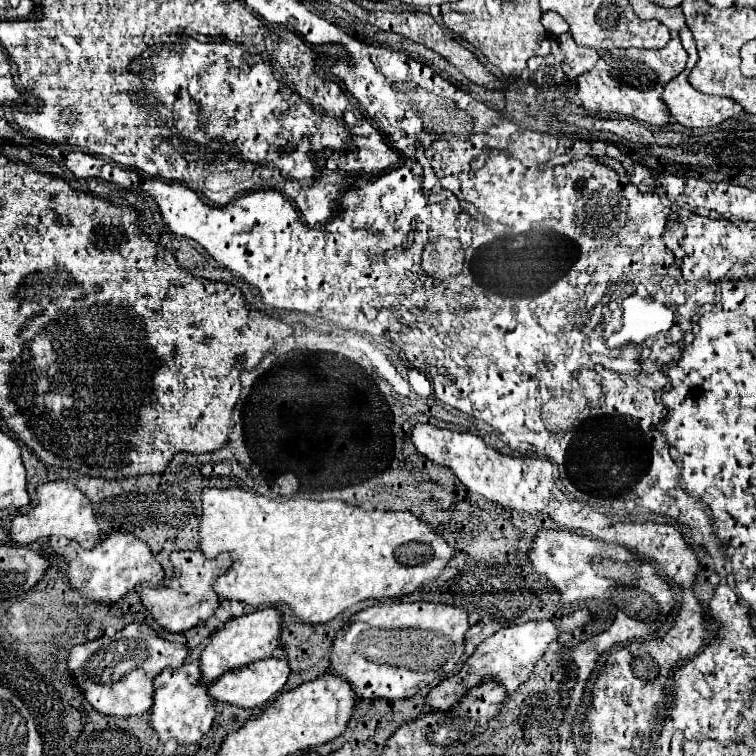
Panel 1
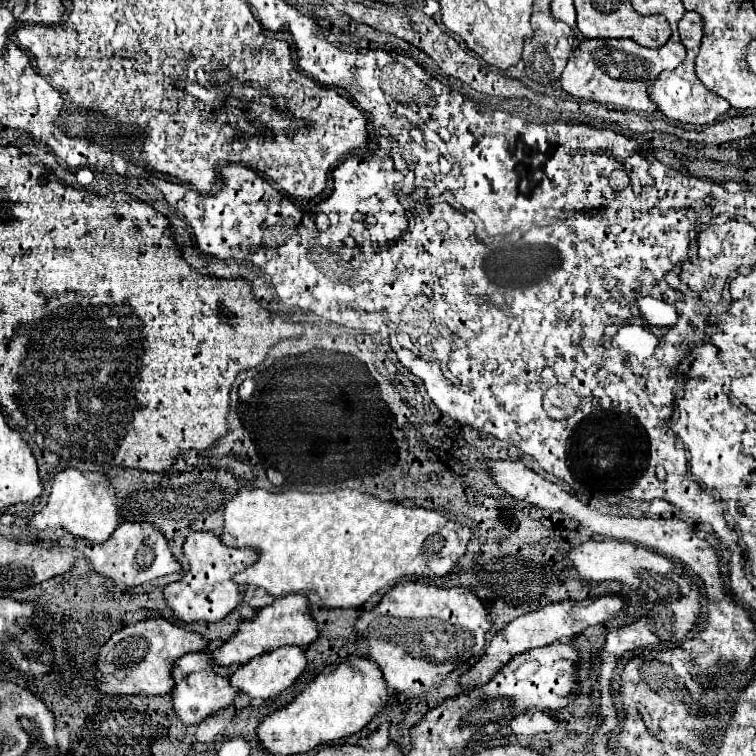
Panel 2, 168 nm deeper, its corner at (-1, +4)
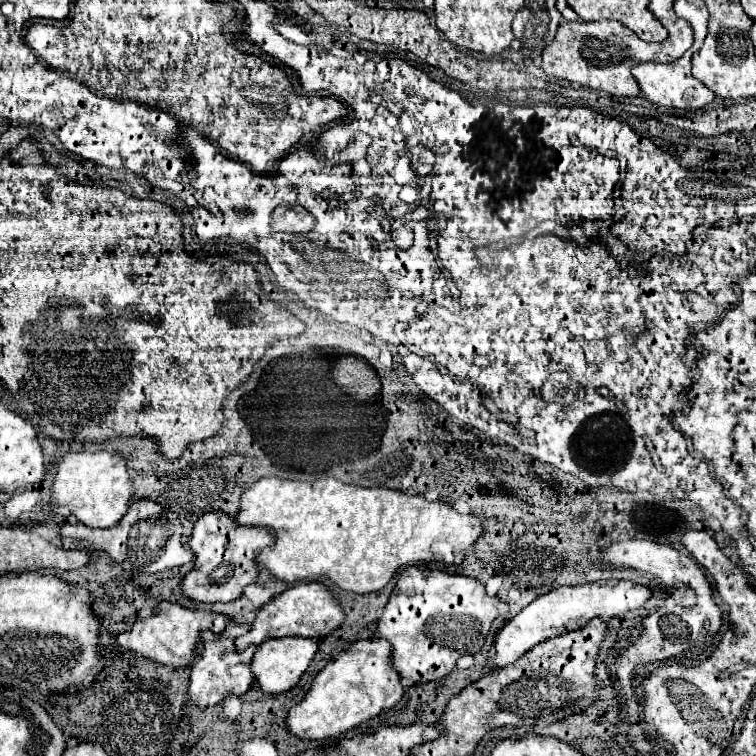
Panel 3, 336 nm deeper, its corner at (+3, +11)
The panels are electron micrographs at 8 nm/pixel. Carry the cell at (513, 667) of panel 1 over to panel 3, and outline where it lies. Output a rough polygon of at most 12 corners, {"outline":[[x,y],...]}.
{"outline":[[595,581],[539,595],[509,619],[489,665],[537,643],[641,607],[651,591]]}

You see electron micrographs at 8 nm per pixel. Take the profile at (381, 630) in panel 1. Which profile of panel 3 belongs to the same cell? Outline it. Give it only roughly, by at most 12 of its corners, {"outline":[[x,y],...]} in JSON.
{"outline":[[407,567],[377,621],[403,679],[481,651],[507,603]]}

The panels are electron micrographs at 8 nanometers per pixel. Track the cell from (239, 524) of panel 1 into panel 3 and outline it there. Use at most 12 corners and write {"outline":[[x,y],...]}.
{"outline":[[259,479],[277,579],[379,591],[457,565],[479,517],[385,487]]}

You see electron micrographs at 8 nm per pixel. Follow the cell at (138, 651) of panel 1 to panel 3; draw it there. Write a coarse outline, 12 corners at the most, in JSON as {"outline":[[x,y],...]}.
{"outline":[[163,601],[117,643],[147,661],[187,667],[199,633],[223,615]]}

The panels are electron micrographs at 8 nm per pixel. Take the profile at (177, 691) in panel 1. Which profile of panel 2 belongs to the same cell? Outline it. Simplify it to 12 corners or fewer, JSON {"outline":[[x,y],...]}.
{"outline":[[209,652],[177,660],[173,704],[185,726],[237,696]]}

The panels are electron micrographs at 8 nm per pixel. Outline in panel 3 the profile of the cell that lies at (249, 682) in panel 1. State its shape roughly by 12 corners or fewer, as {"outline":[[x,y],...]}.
{"outline":[[269,639],[251,661],[263,693],[297,685],[315,639]]}

